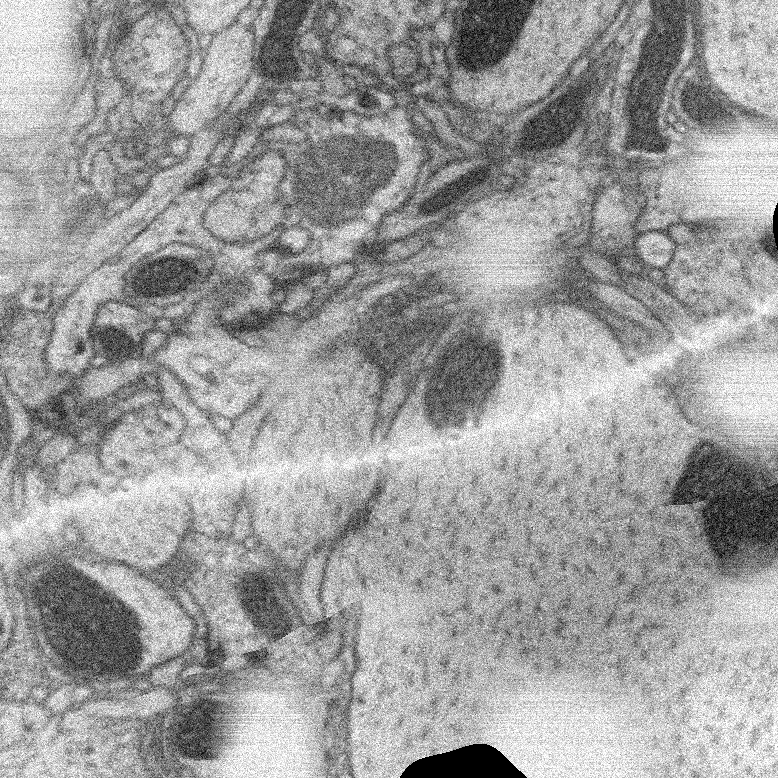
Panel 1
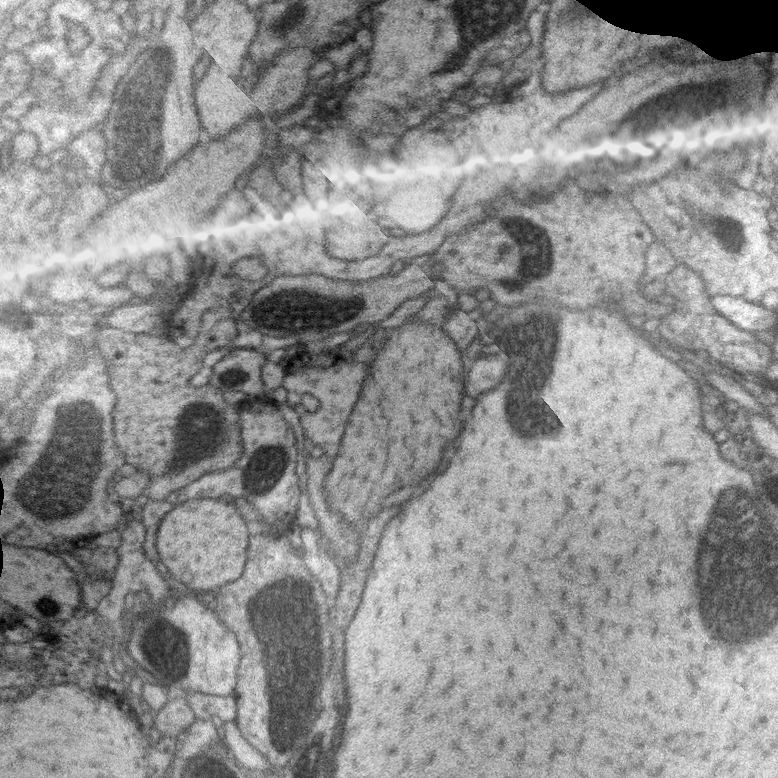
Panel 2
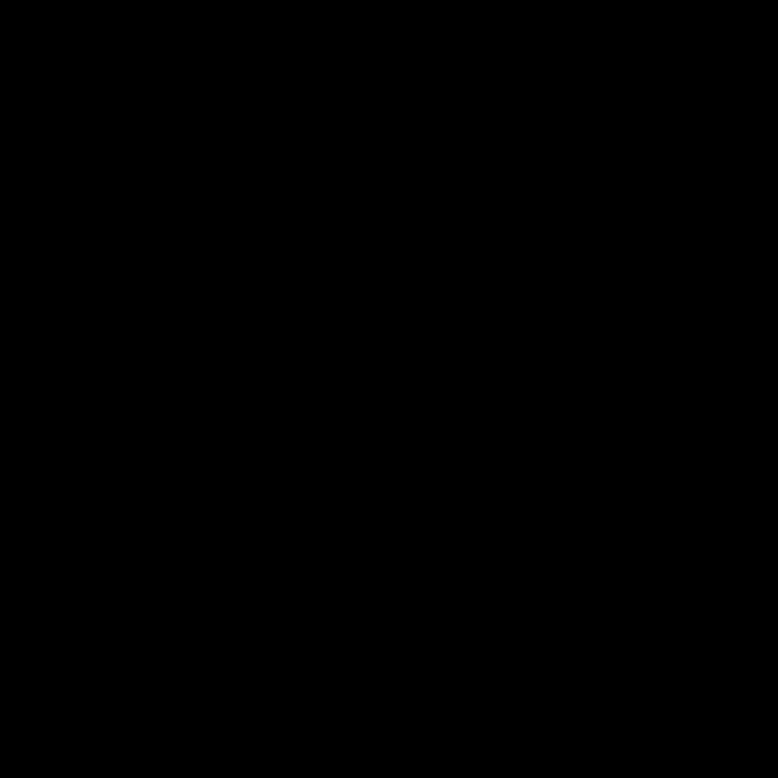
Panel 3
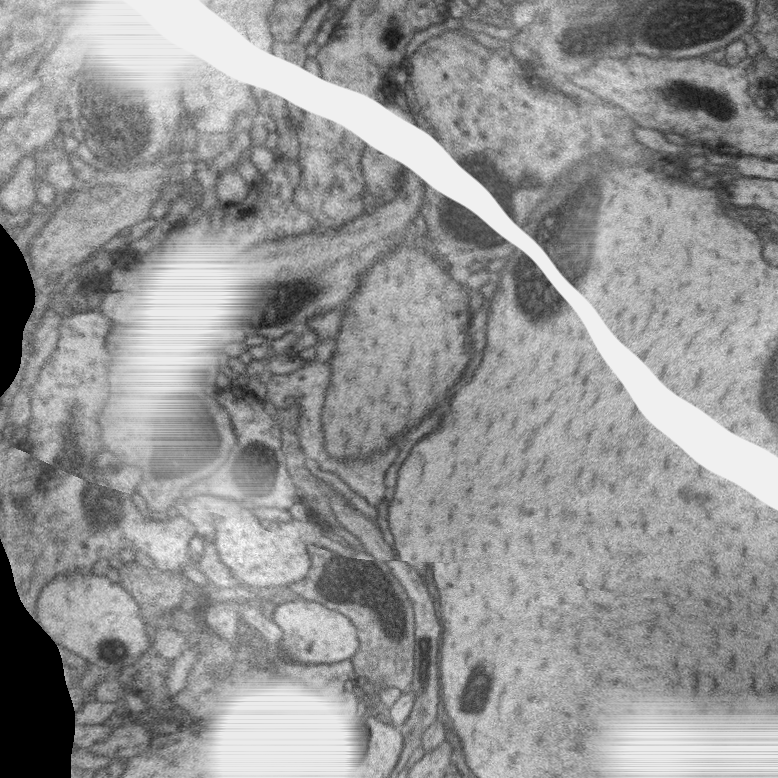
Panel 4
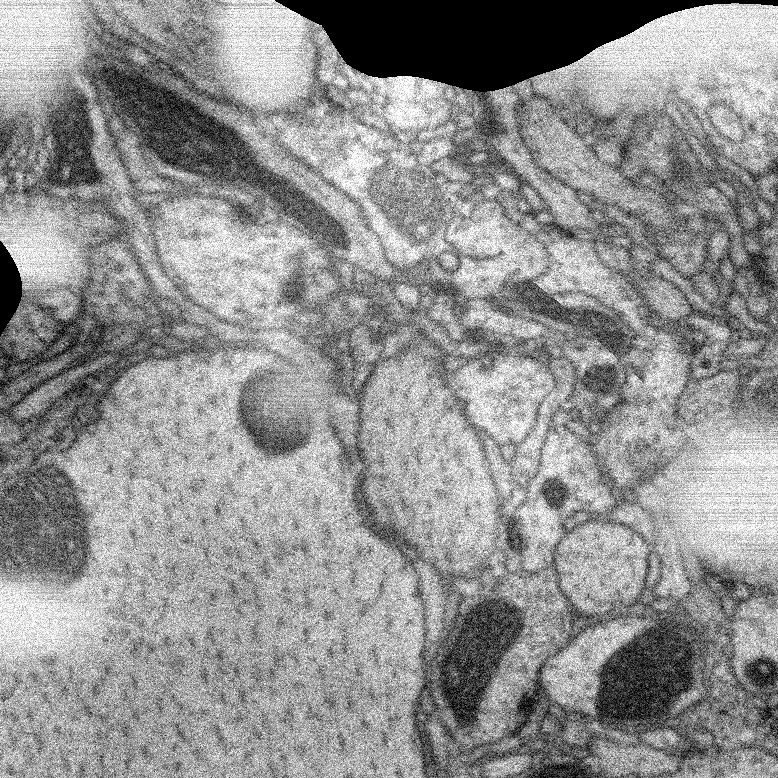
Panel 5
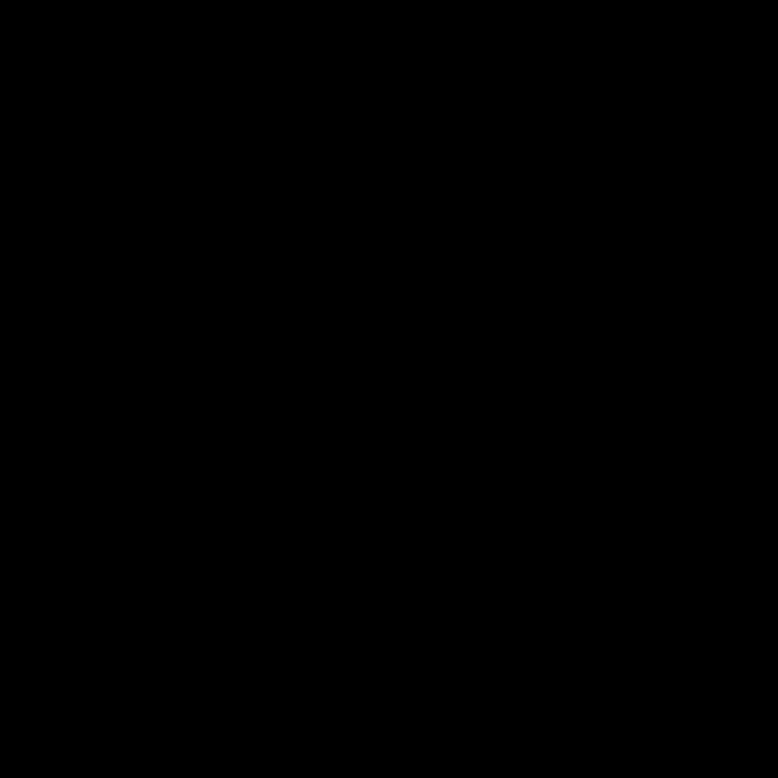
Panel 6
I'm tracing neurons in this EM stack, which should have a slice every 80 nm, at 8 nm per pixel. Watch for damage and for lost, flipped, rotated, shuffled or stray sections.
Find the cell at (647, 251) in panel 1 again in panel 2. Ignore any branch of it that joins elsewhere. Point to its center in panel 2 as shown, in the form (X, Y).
(747, 316)

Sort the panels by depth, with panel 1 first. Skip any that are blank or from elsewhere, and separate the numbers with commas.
1, 5, 2, 4

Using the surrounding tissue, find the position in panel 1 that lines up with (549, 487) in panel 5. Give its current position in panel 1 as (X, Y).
(176, 460)

